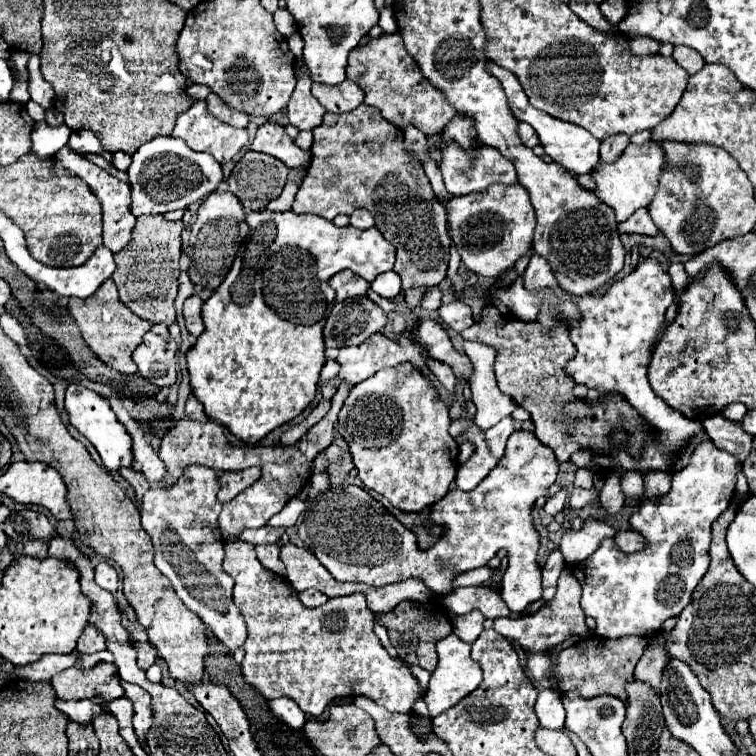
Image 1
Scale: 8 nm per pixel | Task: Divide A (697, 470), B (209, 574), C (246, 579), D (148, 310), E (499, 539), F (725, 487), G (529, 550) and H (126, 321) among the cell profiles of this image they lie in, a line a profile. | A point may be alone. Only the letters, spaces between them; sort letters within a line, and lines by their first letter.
A F
B
C
D
E G
H

